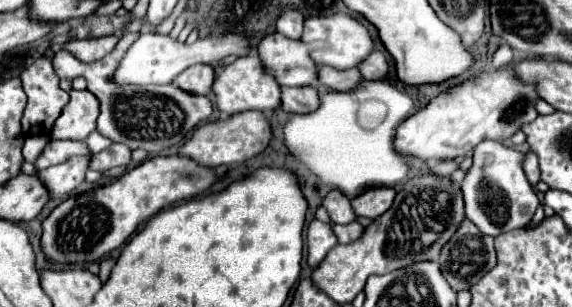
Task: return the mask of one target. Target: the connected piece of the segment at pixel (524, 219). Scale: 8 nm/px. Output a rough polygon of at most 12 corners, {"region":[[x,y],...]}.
{"region":[[482,141],[462,181],[486,235],[526,227],[540,205],[526,155]]}

